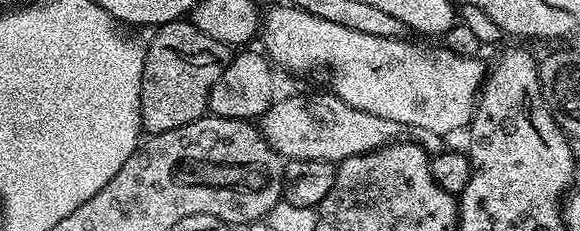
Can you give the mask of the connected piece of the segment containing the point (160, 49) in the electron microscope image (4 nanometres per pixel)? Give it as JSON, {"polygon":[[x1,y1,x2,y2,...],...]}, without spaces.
{"polygon":[[190,20,166,22,152,34,155,35,152,36,151,43,146,43,145,46,141,88,141,120,143,130,148,135,169,132,204,117,208,113,207,97,211,94,213,84,225,72,233,57,232,47,221,44,221,40,213,40,213,36,205,36,205,32,198,30]]}

